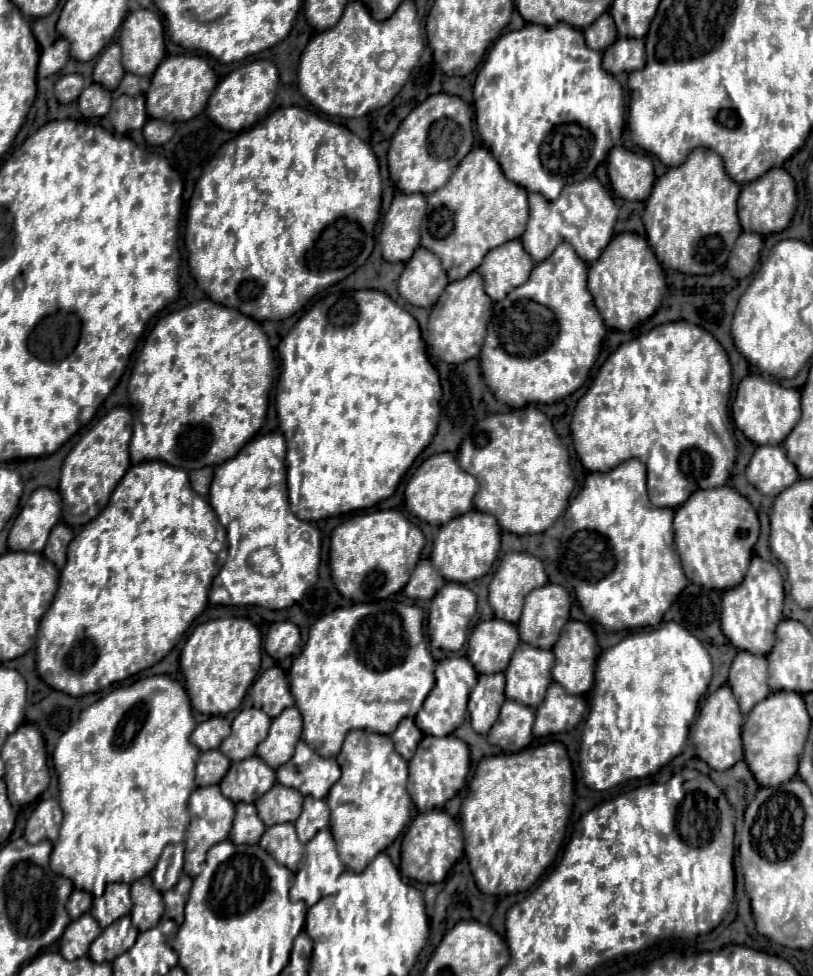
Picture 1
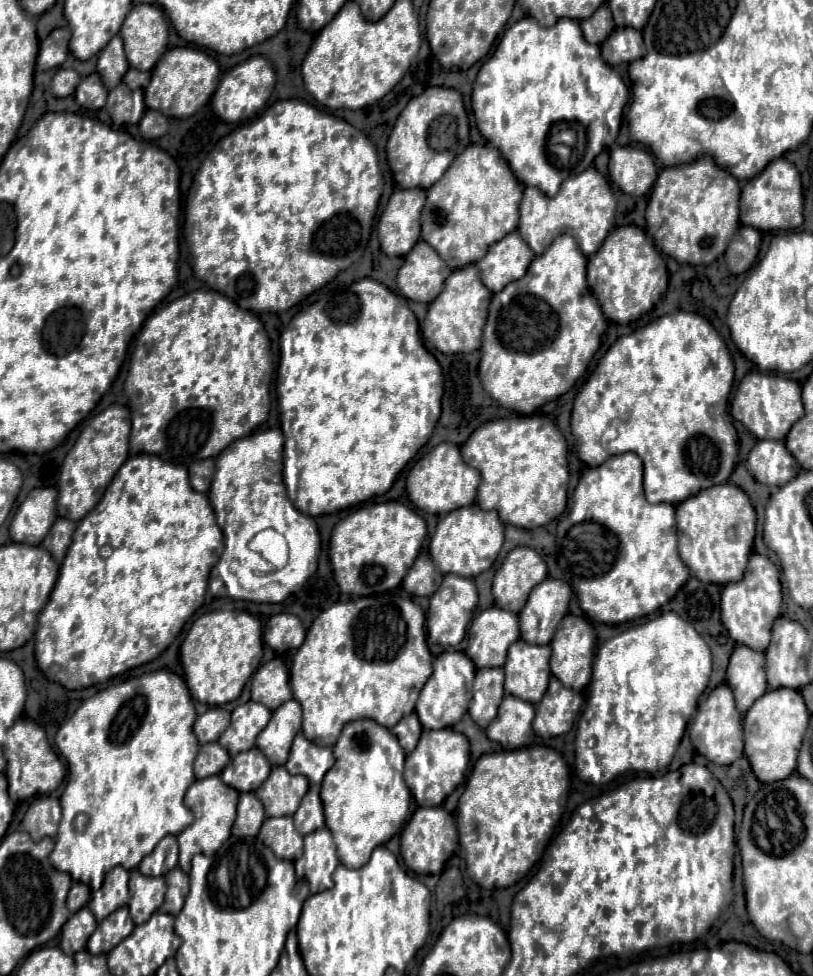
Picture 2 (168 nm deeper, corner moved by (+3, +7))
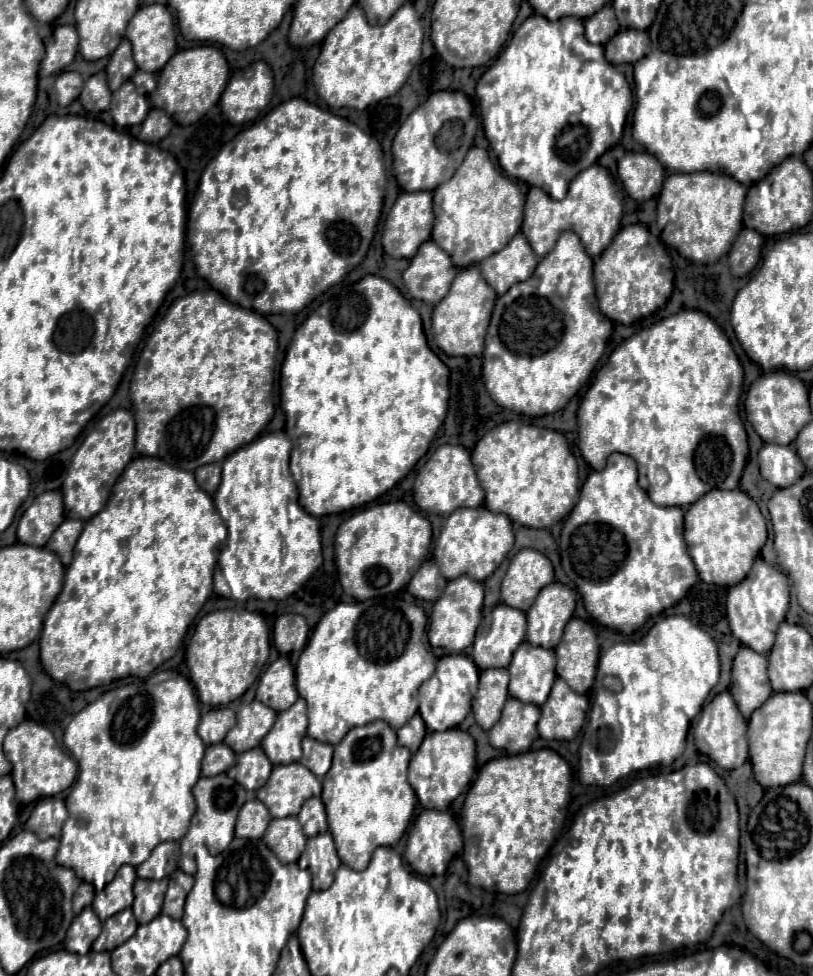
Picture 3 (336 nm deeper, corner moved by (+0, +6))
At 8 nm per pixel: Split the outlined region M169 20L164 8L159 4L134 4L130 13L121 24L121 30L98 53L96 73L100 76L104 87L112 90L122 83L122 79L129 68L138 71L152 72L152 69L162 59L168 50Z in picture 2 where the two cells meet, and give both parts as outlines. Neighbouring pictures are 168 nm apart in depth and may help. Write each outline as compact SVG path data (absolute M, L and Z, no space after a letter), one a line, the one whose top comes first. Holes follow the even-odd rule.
M134 4L130 13L121 24L119 36L123 38L125 55L130 68L138 71L152 72L152 69L162 59L168 50L169 20L164 8L159 4Z
M115 35L98 53L96 73L100 76L104 87L112 90L122 83L122 79L130 65L125 55L123 38Z

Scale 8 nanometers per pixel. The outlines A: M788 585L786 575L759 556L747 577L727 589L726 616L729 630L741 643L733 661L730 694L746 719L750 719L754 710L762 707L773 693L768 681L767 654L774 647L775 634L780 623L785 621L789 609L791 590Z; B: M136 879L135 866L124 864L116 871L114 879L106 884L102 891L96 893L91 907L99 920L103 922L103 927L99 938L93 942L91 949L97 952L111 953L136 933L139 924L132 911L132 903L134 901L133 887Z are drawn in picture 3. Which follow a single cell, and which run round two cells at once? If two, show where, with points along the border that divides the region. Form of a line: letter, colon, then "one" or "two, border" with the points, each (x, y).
A: two, border (741, 645), (745, 644), (766, 655)
B: two, border (131, 907), (121, 909), (104, 922)

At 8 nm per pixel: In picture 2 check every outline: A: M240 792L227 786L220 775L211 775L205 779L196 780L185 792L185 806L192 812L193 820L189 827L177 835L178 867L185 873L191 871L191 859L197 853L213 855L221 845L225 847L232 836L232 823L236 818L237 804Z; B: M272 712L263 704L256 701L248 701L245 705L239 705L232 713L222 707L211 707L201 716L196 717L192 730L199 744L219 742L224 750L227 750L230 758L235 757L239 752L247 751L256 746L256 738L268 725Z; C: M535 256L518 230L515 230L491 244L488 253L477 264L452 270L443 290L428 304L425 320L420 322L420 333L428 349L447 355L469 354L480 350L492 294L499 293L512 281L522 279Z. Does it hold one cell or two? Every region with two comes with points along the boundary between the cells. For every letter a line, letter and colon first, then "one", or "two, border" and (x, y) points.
A: one
B: two, border (232, 713), (230, 722), (219, 735), (218, 741)
C: two, border (476, 264), (475, 266), (479, 271), (479, 278), (482, 284), (492, 293)

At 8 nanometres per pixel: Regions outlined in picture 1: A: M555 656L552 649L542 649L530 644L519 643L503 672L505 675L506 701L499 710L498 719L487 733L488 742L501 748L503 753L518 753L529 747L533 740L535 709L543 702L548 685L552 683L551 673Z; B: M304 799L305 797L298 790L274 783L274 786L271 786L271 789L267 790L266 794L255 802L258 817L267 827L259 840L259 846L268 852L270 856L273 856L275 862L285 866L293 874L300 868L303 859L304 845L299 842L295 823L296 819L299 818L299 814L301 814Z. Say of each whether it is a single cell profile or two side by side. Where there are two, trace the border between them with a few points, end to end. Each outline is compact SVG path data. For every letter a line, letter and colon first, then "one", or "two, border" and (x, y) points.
A: two, border (506, 699), (513, 699), (535, 708)
B: two, border (294, 823), (285, 821), (274, 823), (267, 827)

